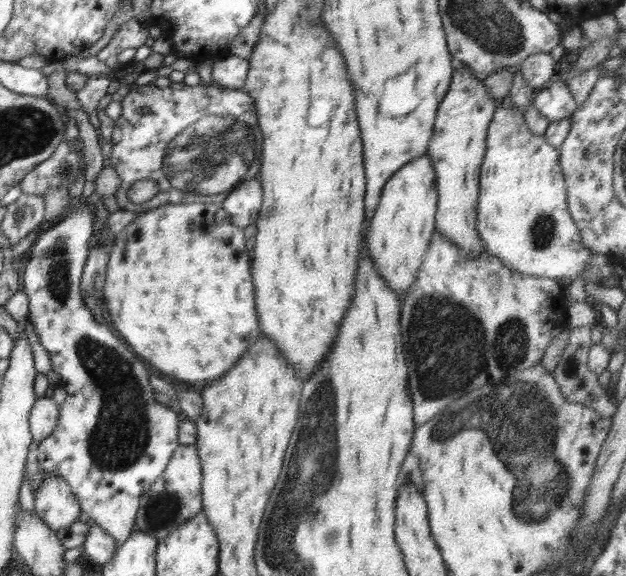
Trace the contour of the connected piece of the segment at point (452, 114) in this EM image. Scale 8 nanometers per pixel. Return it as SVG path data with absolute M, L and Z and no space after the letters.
M456 63L450 87L436 114L432 138L427 147L430 162L436 172L438 201L435 215L435 229L444 234L450 242L466 250L466 256L474 258L482 249L482 239L476 231L478 196L480 191L479 173L486 153L487 129L492 121L496 101L490 98L488 88L468 64Z

